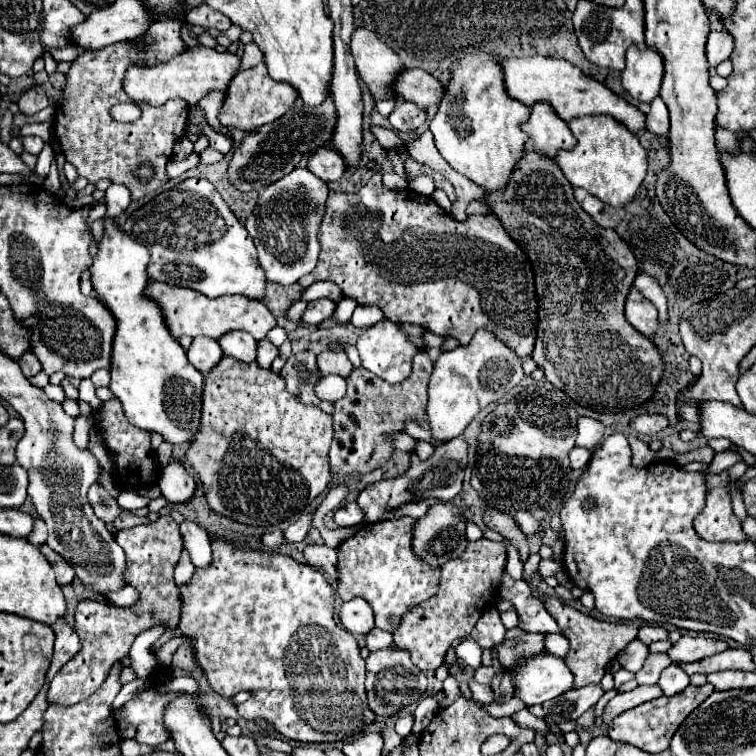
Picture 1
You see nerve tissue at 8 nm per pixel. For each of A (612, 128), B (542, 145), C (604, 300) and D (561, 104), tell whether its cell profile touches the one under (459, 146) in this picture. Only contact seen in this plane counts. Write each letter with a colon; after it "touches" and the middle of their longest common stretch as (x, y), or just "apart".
A: apart
B: touches (525, 130)
C: touches (510, 176)
D: touches (506, 90)

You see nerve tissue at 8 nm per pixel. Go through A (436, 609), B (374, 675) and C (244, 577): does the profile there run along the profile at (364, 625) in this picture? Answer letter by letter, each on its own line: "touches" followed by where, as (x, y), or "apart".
A: apart
B: apart
C: touches (348, 632)

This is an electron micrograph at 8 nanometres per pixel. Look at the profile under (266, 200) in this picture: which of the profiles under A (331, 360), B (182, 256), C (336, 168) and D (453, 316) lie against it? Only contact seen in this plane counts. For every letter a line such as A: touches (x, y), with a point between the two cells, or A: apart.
A: apart
B: touches (256, 250)
C: touches (316, 175)
D: touches (318, 237)

